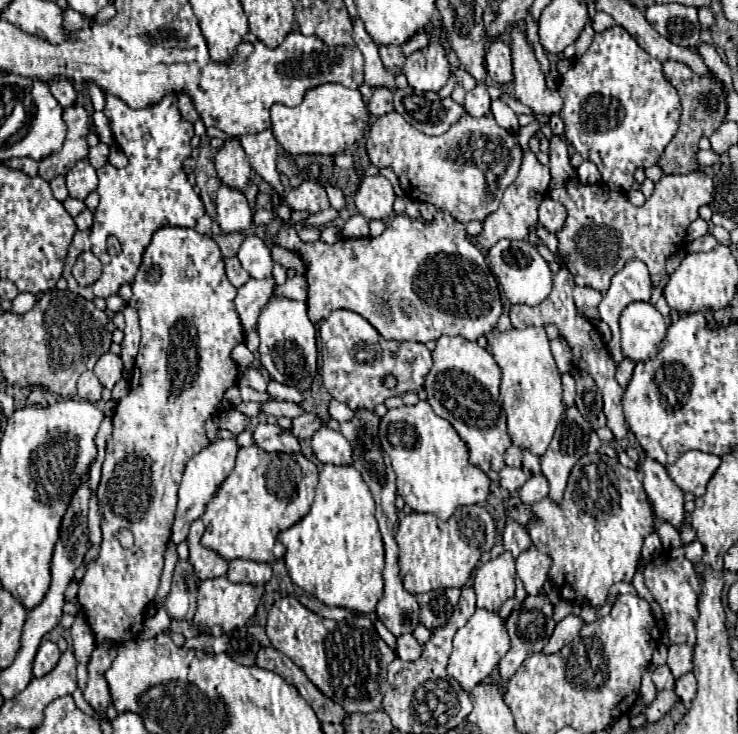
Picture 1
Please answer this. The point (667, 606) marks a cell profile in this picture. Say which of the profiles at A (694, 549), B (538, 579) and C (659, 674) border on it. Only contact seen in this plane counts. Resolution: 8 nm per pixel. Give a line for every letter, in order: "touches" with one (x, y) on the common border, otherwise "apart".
A: touches (686, 556)
B: apart
C: apart

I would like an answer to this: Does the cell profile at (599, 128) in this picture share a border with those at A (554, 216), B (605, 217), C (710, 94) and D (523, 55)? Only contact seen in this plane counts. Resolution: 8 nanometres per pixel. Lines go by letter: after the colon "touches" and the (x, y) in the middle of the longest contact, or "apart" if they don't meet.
A: apart
B: touches (612, 188)
C: touches (680, 110)
D: touches (560, 99)

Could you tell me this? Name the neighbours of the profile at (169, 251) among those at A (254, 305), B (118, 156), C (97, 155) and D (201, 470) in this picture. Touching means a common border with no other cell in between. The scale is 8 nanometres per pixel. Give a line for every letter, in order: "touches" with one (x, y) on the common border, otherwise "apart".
A: touches (237, 312)
B: apart
C: apart
D: touches (179, 487)

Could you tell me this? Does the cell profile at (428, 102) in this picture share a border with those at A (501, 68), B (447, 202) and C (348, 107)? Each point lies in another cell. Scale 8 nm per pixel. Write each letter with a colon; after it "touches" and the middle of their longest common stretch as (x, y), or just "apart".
A: apart
B: touches (424, 132)
C: apart

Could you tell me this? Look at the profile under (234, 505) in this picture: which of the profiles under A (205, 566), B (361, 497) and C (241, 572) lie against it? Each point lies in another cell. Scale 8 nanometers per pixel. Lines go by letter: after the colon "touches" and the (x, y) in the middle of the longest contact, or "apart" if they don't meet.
A: touches (210, 548)
B: touches (303, 515)
C: touches (250, 560)

